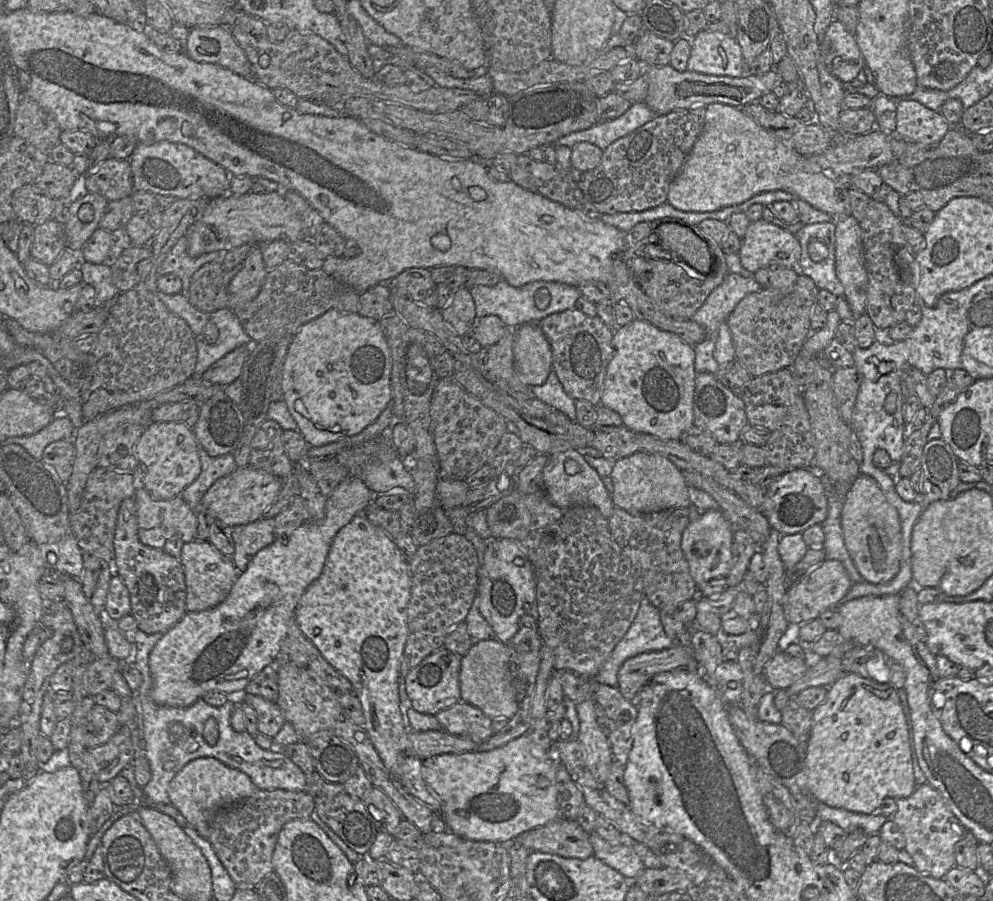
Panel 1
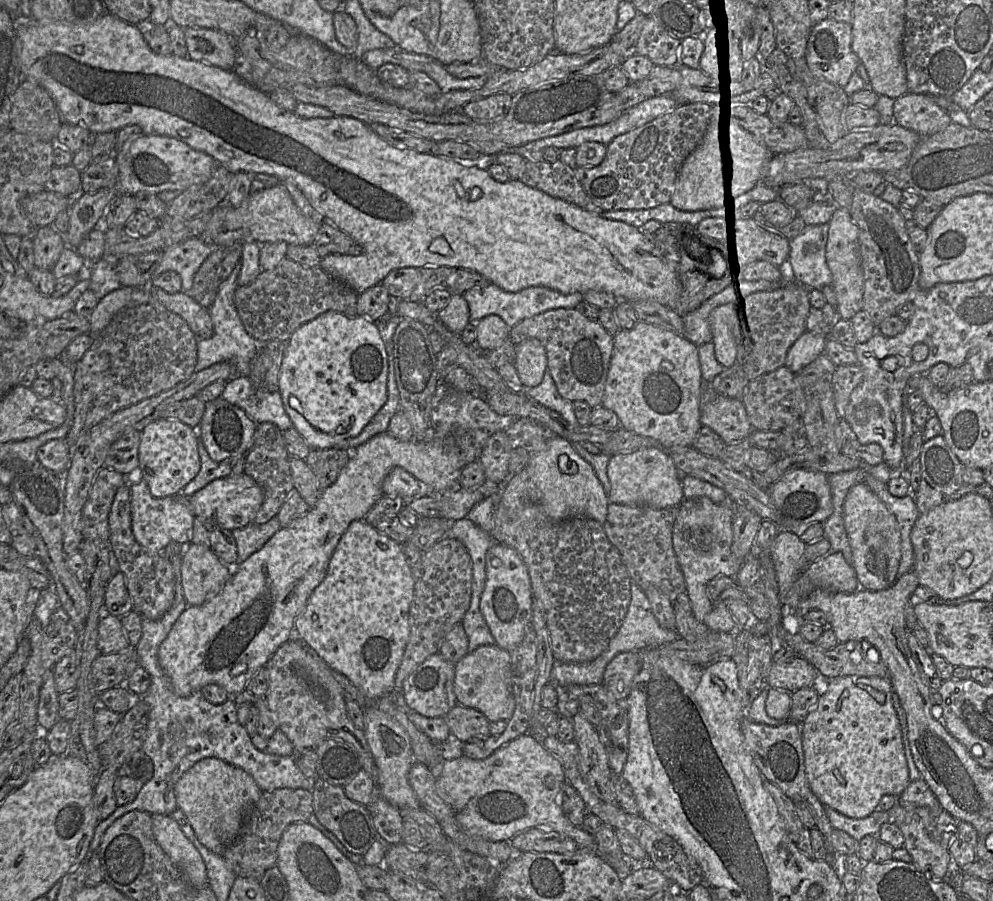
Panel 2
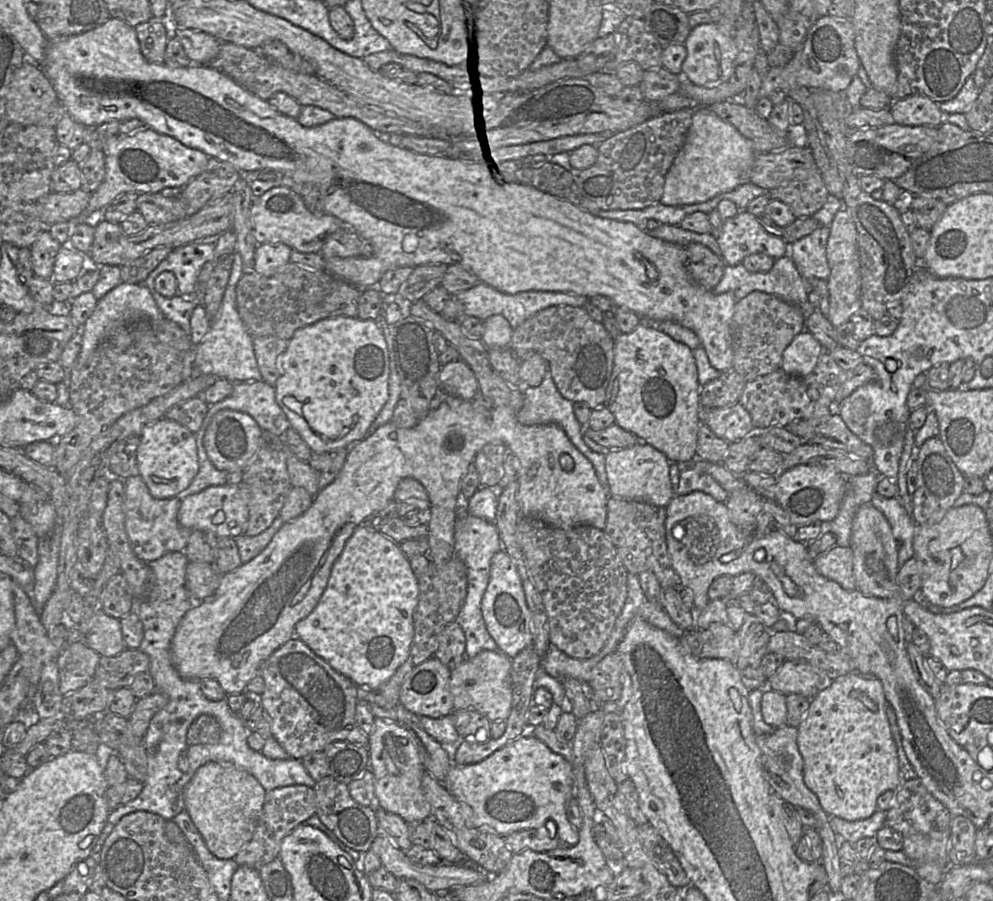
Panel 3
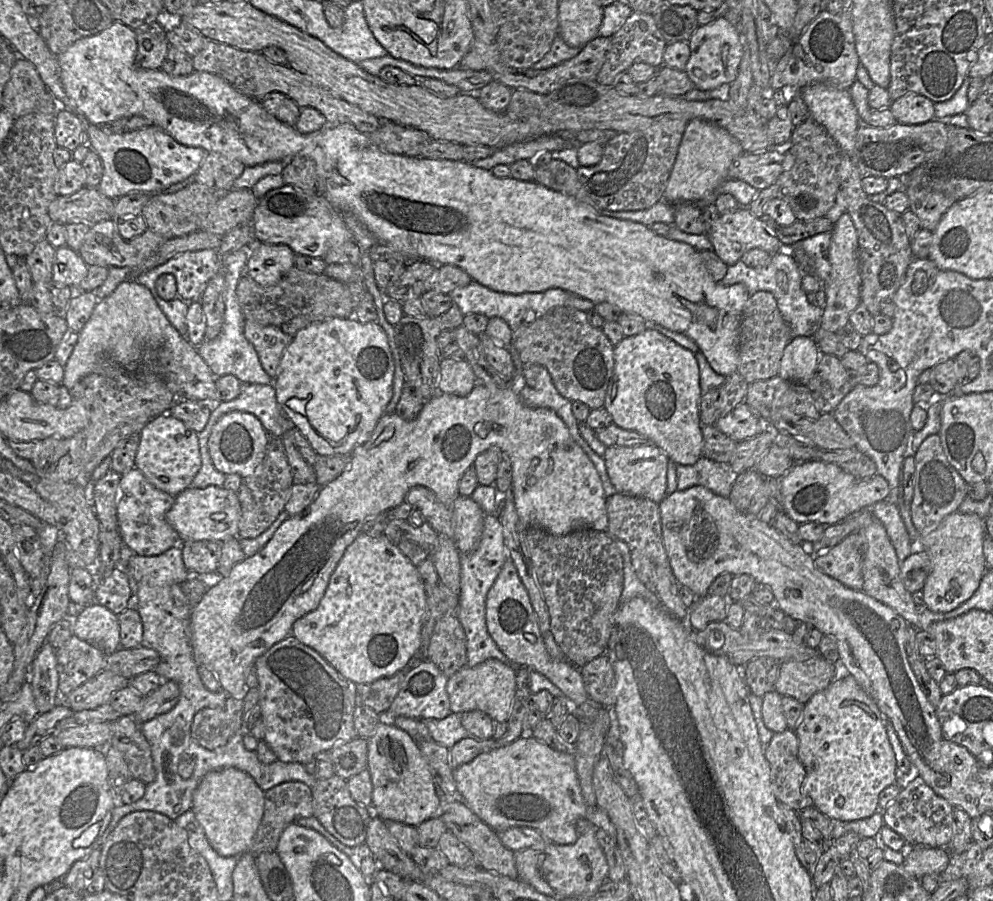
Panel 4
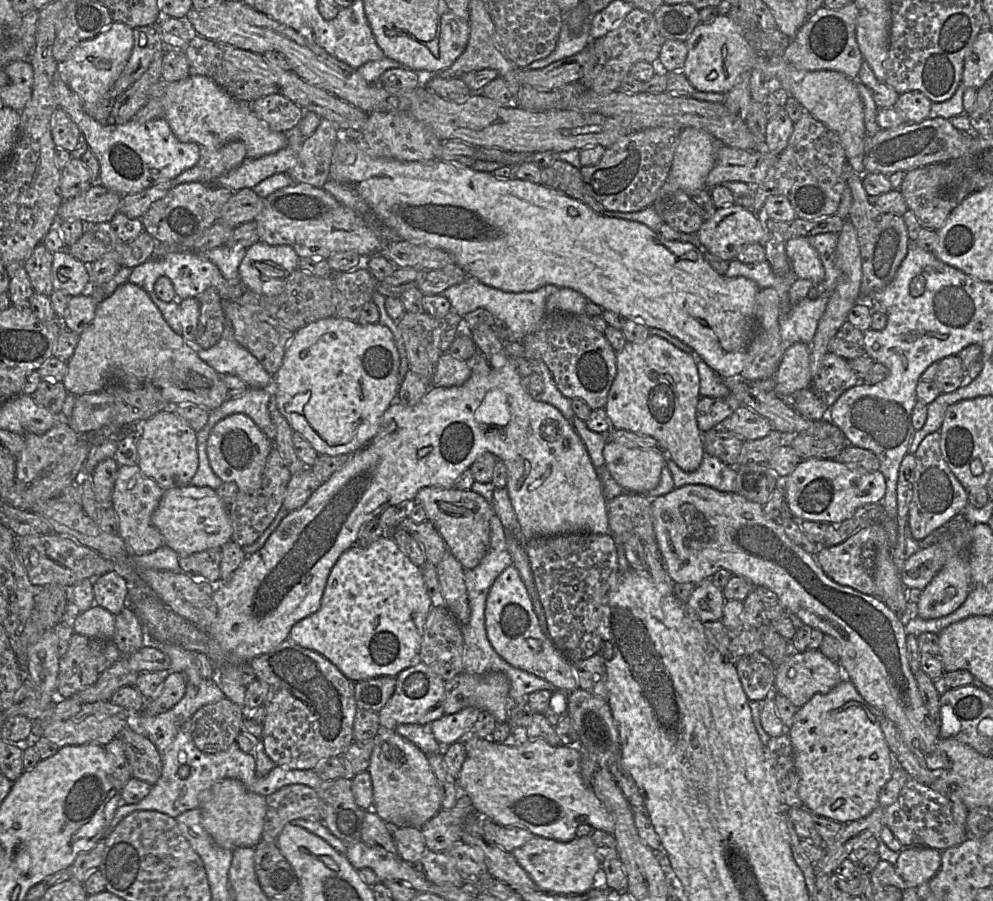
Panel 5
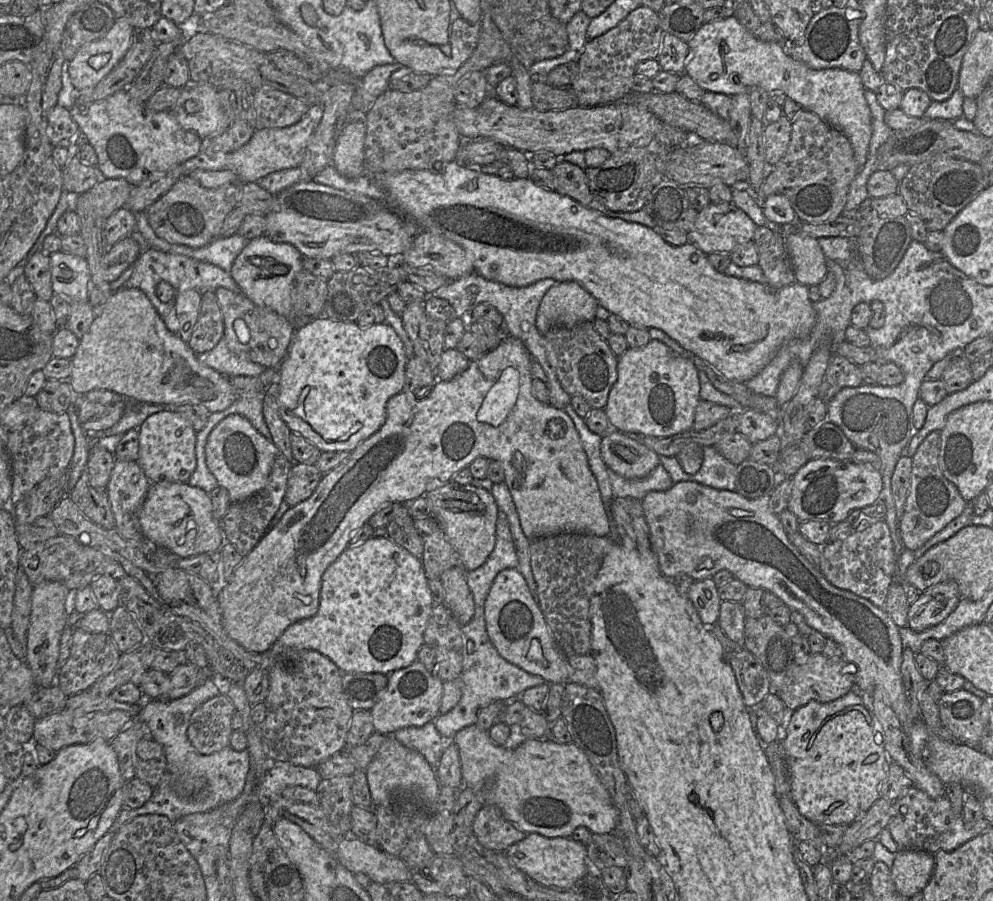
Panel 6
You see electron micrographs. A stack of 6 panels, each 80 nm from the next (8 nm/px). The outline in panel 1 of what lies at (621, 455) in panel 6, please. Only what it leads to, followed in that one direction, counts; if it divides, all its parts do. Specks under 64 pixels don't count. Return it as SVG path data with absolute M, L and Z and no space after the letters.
M637 452L618 459L615 461L611 479L614 488L611 494L614 506L622 508L632 515L691 506L689 486L684 472L661 455Z

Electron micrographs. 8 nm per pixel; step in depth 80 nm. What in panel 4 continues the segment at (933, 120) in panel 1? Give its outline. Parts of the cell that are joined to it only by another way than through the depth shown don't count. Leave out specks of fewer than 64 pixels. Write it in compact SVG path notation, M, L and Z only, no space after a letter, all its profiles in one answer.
M913 92L893 101L890 110L897 123L902 124L923 124L935 118L934 102Z

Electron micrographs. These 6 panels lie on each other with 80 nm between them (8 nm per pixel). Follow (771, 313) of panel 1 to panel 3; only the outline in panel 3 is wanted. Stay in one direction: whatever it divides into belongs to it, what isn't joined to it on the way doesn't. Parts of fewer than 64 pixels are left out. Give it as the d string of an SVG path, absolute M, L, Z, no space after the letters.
M753 291L738 301L734 306L731 321L733 369L743 377L746 382L760 376L770 374L781 368L783 353L793 339L806 329L806 319L802 311L795 305L780 298L761 291Z

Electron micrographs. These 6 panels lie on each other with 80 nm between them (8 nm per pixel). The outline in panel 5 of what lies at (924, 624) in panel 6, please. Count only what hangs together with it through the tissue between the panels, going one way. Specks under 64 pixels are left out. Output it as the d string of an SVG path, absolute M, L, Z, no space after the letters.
M944 539L938 542L943 542L942 547L946 551L946 561L942 569L922 590L916 604L917 615L922 619L936 619L951 614L963 604L973 588L968 553L962 553L961 549L956 549L952 540Z

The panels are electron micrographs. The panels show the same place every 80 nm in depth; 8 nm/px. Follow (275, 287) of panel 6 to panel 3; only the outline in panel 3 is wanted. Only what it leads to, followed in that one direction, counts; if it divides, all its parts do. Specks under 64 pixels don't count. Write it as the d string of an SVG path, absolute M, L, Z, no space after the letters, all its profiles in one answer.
M284 243L258 244L252 271L270 277L290 262L292 249Z

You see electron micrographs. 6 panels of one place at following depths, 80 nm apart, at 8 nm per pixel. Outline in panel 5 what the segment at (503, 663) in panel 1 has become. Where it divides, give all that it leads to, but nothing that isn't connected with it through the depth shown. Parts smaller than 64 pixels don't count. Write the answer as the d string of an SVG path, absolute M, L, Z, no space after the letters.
M463 671L444 684L444 714L474 707L492 713L497 723L508 722L509 690L509 679L502 672L469 674Z

